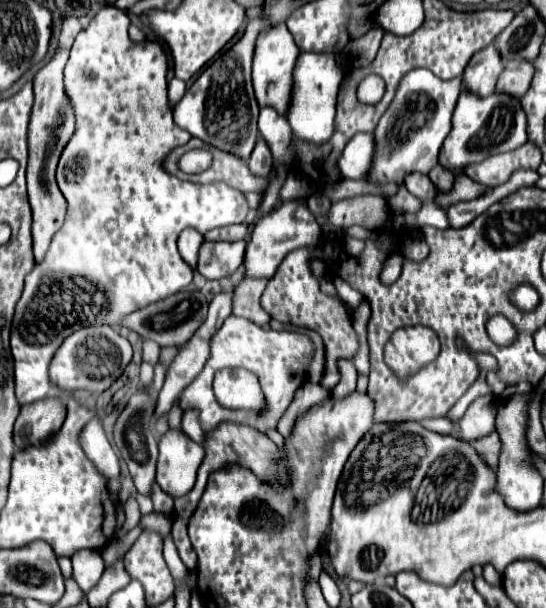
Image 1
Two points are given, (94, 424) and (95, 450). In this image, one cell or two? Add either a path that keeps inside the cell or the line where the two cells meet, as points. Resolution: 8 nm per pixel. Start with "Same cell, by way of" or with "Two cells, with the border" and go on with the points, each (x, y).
Same cell, by way of (94, 437)

